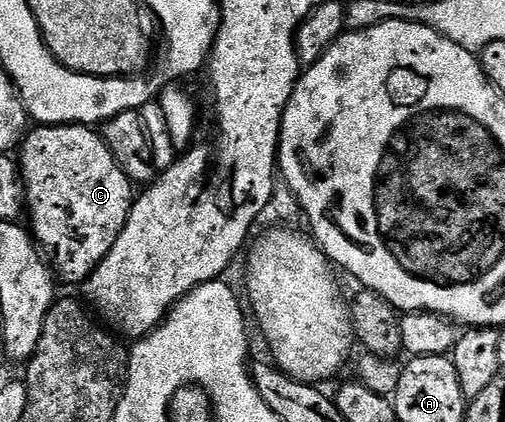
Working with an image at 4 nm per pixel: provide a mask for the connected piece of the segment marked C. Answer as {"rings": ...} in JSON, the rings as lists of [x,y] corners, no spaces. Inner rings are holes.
{"rings":[[[41,124],[33,128],[35,130],[31,129],[20,143],[20,177],[24,183],[28,218],[30,214],[28,226],[35,243],[48,255],[49,265],[56,271],[57,277],[61,281],[63,278],[66,282],[81,284],[102,263],[104,256],[108,256],[112,244],[116,244],[130,215],[130,207],[134,205],[136,190],[130,177],[116,164],[108,144],[97,129]]]}

